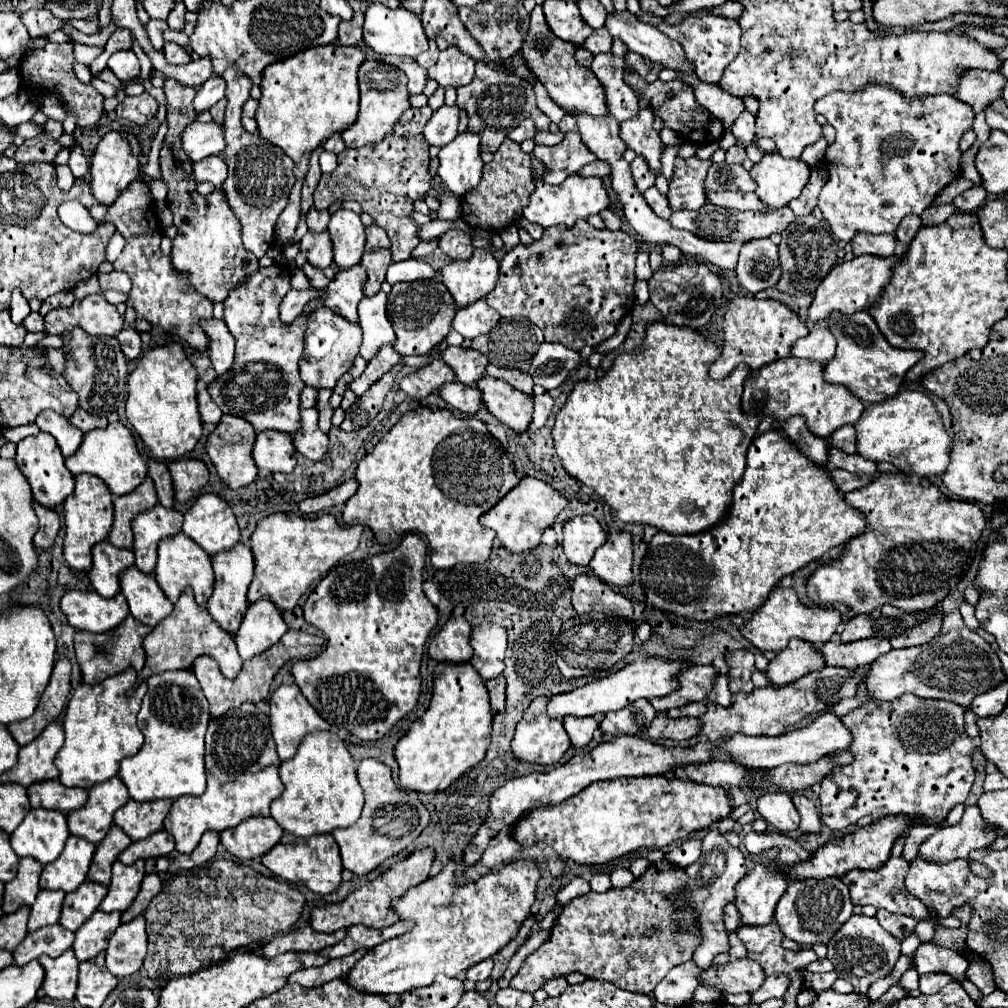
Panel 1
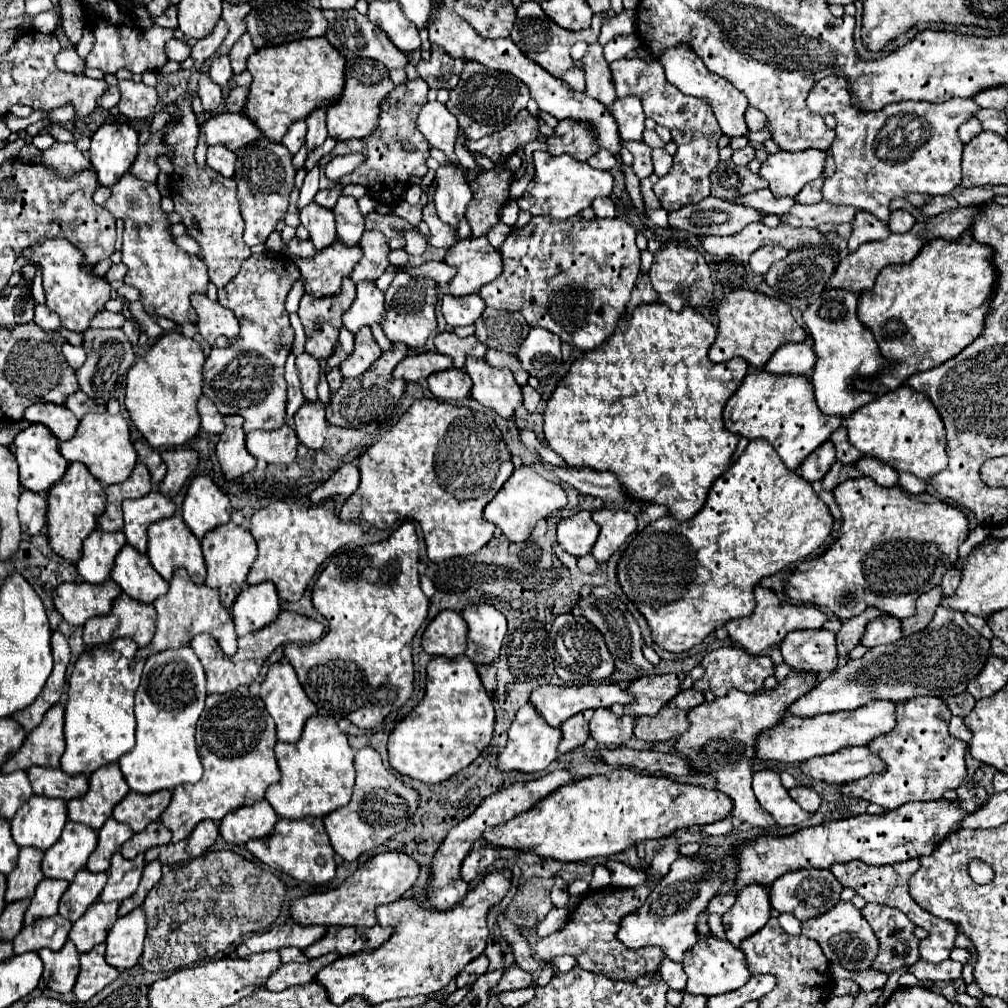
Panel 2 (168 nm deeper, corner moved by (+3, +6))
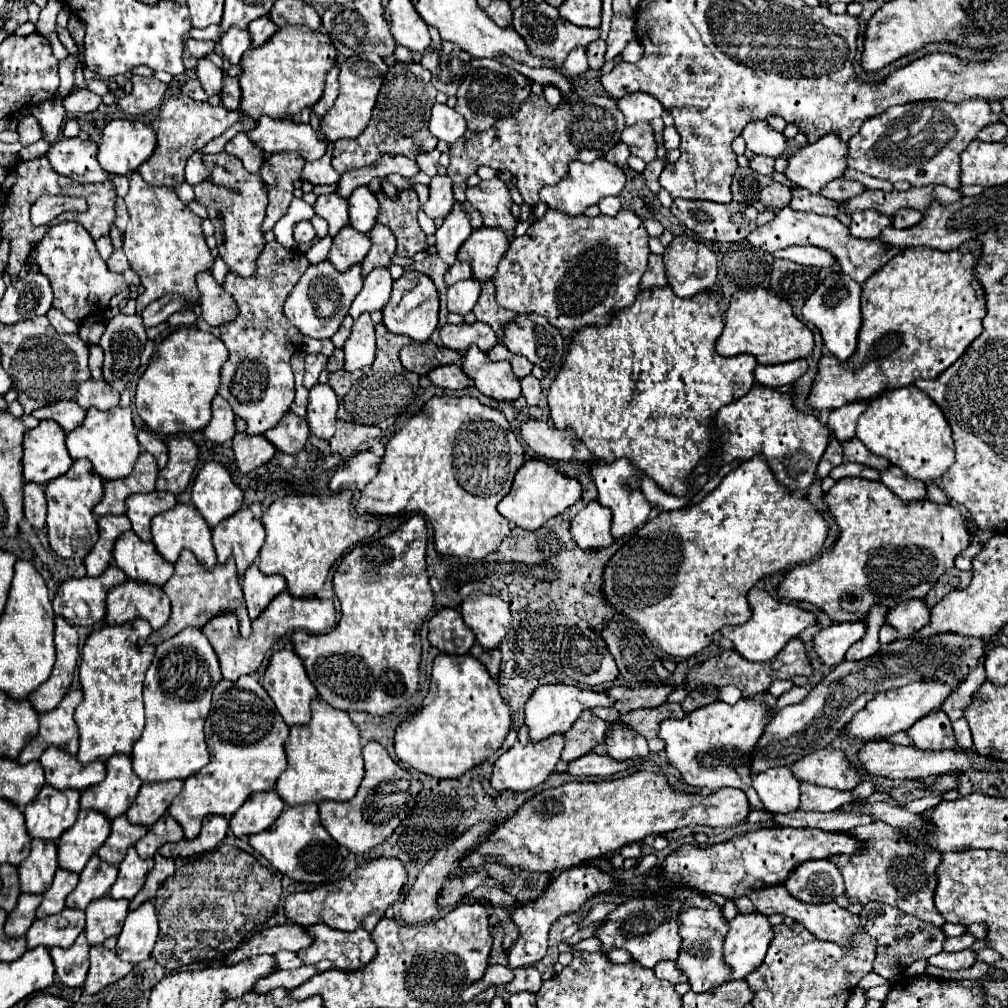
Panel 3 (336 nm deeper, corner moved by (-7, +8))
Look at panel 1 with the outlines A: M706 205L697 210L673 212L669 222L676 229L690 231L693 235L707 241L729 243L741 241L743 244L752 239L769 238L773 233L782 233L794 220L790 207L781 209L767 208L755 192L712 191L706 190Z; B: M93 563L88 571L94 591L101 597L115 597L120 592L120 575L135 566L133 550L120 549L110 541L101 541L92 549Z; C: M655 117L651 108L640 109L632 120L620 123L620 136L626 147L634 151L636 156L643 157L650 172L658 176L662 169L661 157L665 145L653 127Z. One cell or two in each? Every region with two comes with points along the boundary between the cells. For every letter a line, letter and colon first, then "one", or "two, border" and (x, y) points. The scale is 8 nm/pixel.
A: two, border (706, 203), (711, 202), (737, 210), (768, 208)
B: one
C: one

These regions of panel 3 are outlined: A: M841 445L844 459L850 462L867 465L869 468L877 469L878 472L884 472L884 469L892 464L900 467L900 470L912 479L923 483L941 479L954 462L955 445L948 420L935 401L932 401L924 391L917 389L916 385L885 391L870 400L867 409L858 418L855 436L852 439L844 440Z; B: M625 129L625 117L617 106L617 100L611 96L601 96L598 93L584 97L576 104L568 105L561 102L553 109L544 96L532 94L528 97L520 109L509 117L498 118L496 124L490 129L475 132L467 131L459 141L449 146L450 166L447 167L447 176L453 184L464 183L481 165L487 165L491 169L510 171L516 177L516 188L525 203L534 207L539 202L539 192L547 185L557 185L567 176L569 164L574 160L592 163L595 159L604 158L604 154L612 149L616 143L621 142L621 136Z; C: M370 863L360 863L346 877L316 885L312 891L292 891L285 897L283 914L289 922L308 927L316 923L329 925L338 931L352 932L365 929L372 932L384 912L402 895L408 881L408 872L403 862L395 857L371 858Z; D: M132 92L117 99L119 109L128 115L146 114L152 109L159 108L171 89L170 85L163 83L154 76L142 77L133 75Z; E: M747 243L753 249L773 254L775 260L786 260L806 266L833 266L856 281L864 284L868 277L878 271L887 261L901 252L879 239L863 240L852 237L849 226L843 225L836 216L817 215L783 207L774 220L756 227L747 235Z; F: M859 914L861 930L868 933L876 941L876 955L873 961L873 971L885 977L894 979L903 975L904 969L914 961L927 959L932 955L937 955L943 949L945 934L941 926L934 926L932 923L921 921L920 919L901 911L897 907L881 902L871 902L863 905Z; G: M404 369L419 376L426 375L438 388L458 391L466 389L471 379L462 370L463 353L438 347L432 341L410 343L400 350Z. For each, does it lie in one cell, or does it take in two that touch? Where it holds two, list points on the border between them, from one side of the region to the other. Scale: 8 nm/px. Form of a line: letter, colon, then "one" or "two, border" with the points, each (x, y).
A: two, border (854, 436), (868, 449), (882, 456), (890, 464)
B: one
C: one
D: one
E: two, border (772, 253), (788, 245), (812, 244), (823, 248), (831, 256), (836, 266)
F: one
G: two, border (460, 365), (457, 363), (440, 364), (428, 375)

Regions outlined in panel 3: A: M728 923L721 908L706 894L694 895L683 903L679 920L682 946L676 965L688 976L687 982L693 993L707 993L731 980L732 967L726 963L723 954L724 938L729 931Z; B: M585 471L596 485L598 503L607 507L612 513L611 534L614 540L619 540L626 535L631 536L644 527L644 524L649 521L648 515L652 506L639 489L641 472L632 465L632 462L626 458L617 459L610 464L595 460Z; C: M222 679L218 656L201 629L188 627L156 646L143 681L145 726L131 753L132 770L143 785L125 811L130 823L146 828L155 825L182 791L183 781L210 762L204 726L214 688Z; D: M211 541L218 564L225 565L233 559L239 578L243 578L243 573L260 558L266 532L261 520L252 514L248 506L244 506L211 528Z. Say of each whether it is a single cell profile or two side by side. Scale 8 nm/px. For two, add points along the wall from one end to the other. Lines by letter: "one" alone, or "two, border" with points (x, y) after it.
A: one
B: one
C: two, border (182, 781), (173, 779), (143, 784)
D: one

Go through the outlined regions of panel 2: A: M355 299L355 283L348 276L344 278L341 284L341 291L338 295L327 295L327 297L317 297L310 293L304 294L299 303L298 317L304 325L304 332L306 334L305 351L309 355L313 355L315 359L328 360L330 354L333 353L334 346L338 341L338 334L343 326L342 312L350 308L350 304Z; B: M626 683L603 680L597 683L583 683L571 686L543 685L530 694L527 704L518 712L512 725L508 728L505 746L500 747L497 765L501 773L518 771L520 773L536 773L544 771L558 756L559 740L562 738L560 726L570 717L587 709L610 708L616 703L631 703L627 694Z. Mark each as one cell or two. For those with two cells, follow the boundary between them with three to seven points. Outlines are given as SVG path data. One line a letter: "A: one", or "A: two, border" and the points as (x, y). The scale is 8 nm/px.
A: one
B: two, border (527, 704), (543, 720), (558, 728)

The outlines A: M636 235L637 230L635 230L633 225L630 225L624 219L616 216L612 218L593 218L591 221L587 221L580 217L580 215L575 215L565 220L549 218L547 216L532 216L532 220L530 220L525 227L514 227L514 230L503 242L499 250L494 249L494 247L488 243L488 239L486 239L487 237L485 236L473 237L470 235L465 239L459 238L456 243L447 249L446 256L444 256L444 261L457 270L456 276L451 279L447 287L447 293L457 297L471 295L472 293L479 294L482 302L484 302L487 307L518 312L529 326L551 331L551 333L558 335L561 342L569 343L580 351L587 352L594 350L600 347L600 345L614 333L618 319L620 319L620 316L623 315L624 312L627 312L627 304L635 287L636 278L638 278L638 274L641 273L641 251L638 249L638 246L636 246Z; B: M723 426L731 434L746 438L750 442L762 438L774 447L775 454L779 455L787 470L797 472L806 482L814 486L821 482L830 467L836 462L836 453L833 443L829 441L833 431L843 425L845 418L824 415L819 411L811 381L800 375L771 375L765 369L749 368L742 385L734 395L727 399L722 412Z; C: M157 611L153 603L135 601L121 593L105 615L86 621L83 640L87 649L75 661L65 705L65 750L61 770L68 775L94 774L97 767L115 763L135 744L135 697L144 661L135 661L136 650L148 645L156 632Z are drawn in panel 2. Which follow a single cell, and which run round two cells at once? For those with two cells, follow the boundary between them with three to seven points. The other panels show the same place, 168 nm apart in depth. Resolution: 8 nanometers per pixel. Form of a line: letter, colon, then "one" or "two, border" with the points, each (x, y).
A: two, border (499, 250), (502, 270), (492, 280), (486, 282), (479, 289), (479, 293)
B: two, border (828, 440), (818, 446), (801, 463), (798, 472)
C: two, border (87, 648), (122, 636), (128, 636), (138, 648)

